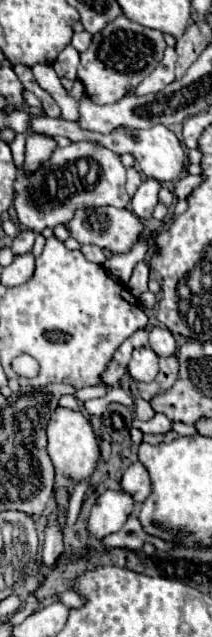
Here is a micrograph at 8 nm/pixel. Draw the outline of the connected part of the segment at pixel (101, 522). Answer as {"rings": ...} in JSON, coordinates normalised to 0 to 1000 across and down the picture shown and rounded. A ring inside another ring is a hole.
{"rings":[[[505,769],[458,782],[458,788],[429,797],[410,835],[439,845],[486,848],[495,841],[552,835],[590,823],[618,801],[627,801],[618,779],[599,779],[580,769],[552,769],[552,772]]]}

